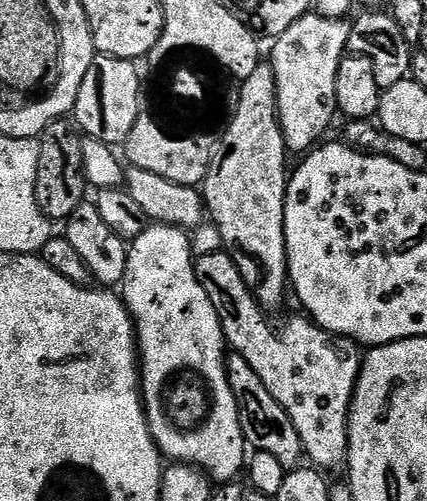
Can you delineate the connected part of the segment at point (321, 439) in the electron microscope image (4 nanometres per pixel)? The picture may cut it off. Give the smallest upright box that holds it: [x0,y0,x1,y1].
[195,250,359,470]

